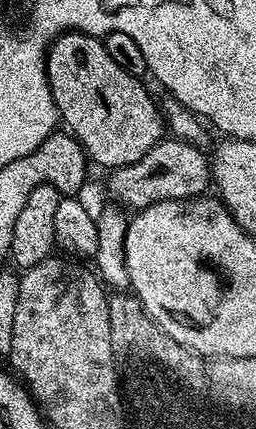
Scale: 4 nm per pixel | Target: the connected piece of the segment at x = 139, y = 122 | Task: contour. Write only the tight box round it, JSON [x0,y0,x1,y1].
[46,32,166,172]

